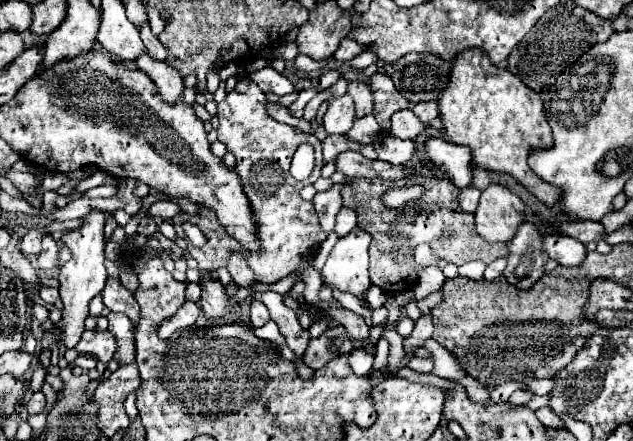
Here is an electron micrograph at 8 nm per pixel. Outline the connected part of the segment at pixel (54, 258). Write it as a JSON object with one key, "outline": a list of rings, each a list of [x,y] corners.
{"outline":[[[46,234],[42,240],[42,252],[38,254],[38,268],[52,270],[56,266],[58,266],[58,244],[50,234]]]}

